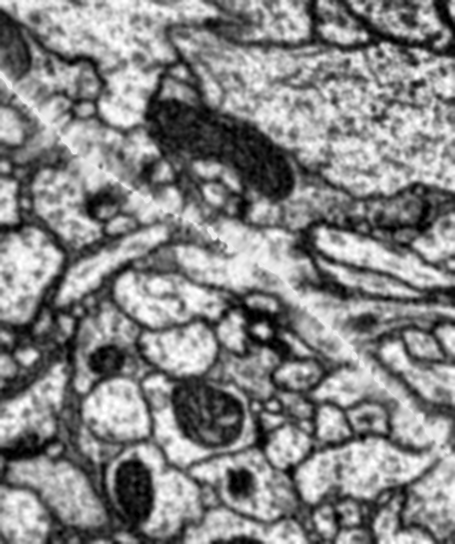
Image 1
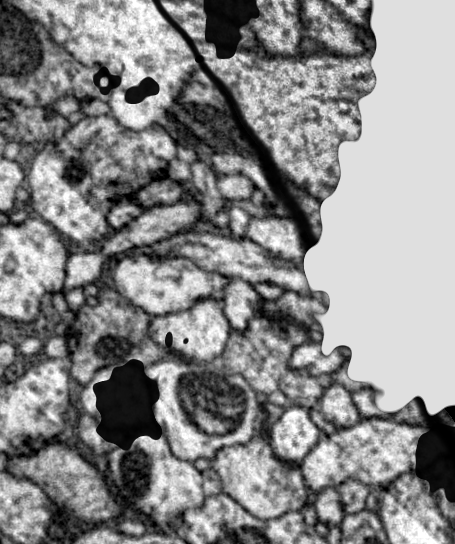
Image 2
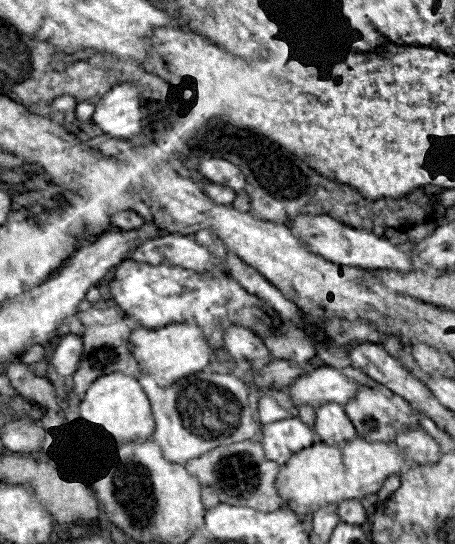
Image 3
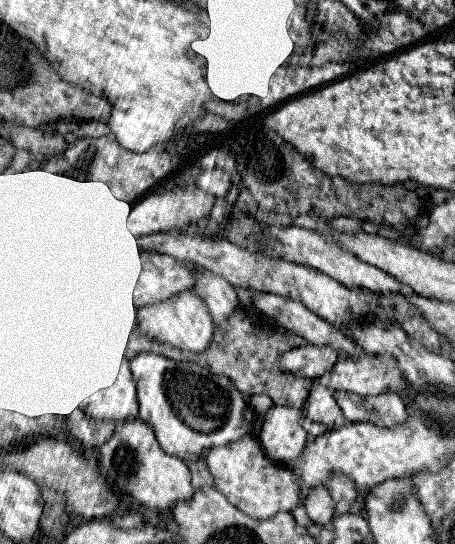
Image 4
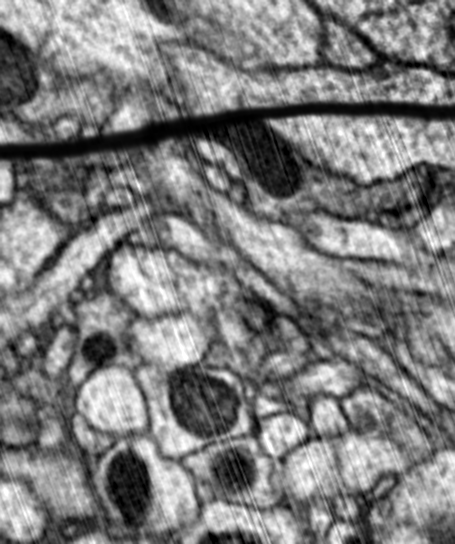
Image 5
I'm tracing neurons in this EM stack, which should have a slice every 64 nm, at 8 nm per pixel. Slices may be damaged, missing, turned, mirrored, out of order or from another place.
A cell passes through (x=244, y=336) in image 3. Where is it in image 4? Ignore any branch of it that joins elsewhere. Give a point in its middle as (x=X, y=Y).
(x=220, y=296)

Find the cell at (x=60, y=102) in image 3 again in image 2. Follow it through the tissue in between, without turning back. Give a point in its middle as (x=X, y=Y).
(x=68, y=105)

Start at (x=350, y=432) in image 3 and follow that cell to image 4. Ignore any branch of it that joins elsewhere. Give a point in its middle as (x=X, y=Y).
(x=321, y=407)

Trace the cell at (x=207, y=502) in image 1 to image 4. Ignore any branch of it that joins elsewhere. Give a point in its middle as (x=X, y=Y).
(x=201, y=474)

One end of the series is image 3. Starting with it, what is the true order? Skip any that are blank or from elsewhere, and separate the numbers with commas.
3, 5, 1, 2, 4

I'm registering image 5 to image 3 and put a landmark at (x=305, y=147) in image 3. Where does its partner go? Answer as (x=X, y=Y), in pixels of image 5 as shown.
(x=300, y=137)

